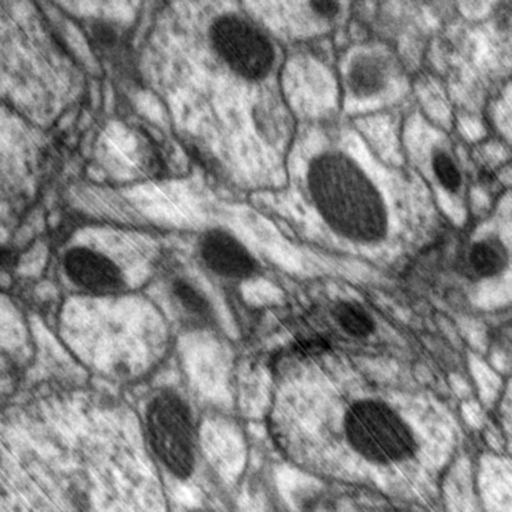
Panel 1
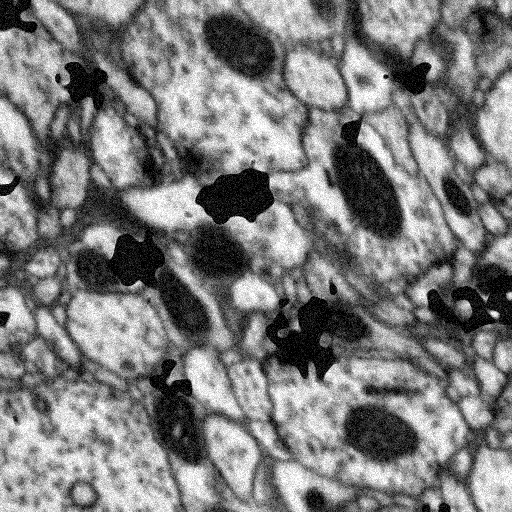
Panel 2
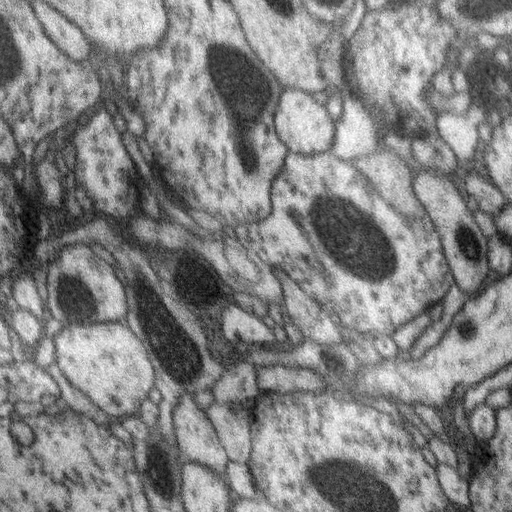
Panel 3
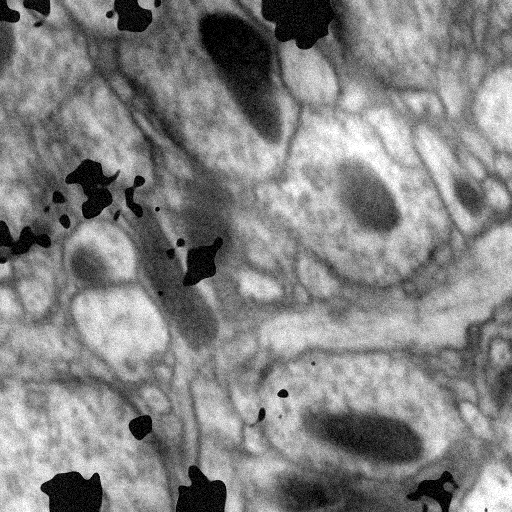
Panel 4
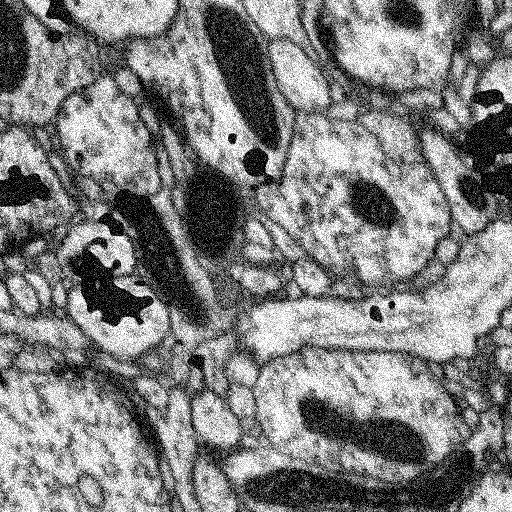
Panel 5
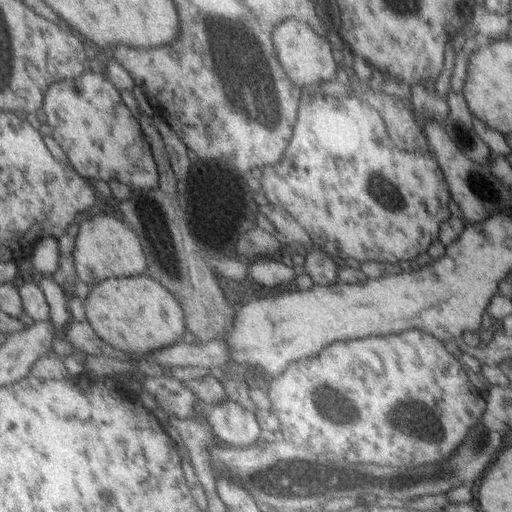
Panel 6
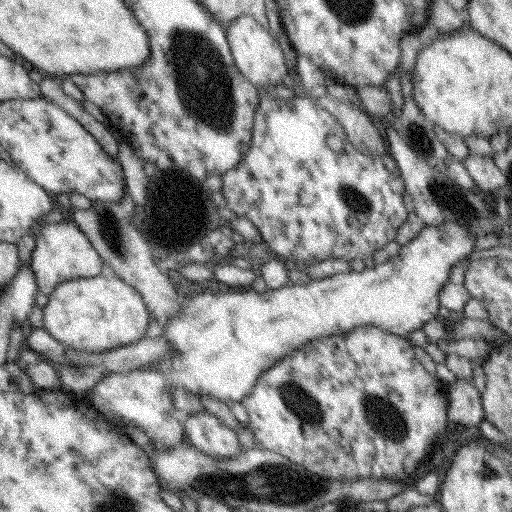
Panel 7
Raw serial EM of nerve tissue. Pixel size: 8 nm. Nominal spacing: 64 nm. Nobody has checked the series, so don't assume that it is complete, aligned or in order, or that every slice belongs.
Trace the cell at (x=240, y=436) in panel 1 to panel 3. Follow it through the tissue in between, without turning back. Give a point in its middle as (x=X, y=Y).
(x=206, y=496)

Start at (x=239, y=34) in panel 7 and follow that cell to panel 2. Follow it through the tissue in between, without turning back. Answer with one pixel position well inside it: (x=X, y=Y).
(x=316, y=82)

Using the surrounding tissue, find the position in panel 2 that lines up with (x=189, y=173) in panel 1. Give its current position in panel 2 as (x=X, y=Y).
(x=181, y=176)

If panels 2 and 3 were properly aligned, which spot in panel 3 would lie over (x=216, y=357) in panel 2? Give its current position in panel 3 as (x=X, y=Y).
(x=202, y=394)

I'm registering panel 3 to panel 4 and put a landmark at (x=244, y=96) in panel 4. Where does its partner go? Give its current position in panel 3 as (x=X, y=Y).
(x=236, y=133)

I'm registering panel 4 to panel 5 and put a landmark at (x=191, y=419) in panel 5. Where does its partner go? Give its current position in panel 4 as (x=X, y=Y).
(x=194, y=423)

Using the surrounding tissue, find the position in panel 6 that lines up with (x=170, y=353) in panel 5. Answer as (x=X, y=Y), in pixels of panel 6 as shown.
(x=185, y=356)

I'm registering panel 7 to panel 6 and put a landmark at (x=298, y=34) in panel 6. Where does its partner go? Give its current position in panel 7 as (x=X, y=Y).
(x=253, y=36)

